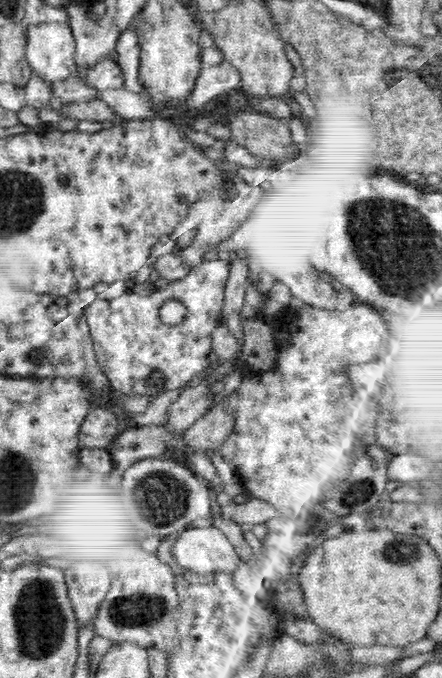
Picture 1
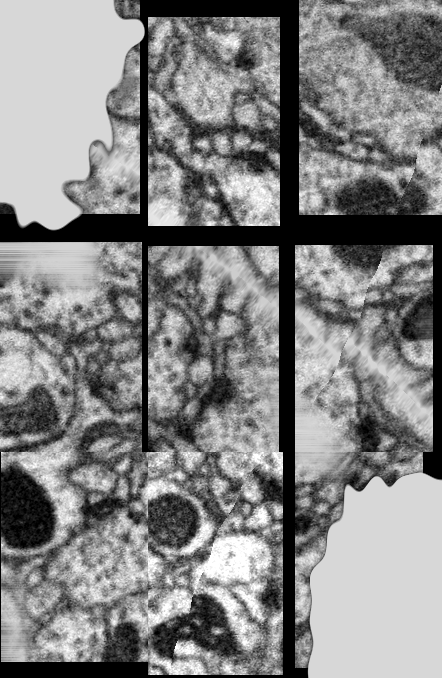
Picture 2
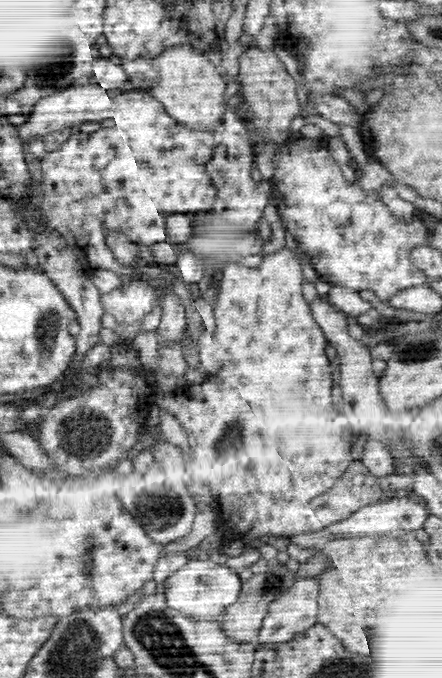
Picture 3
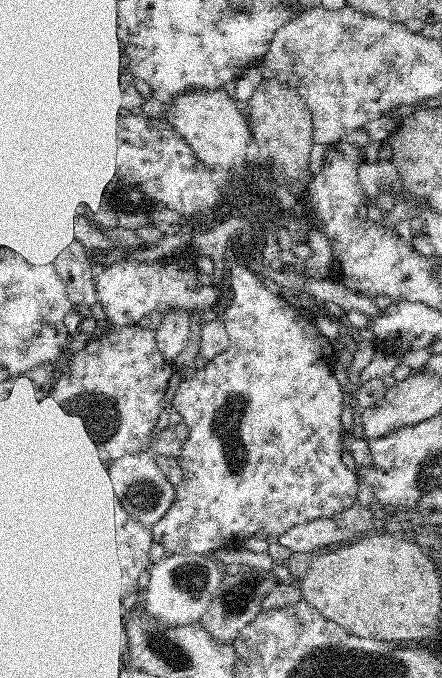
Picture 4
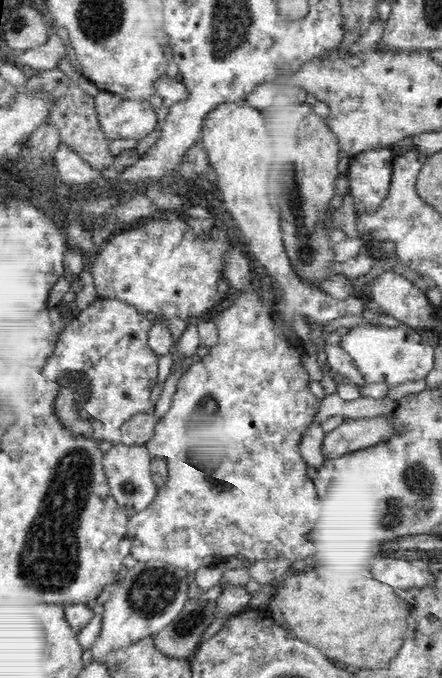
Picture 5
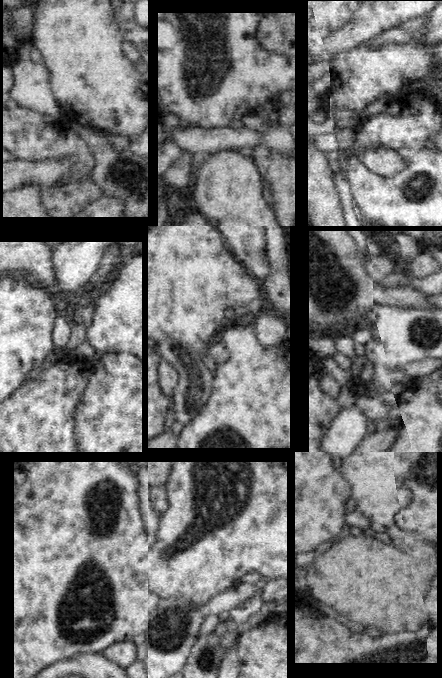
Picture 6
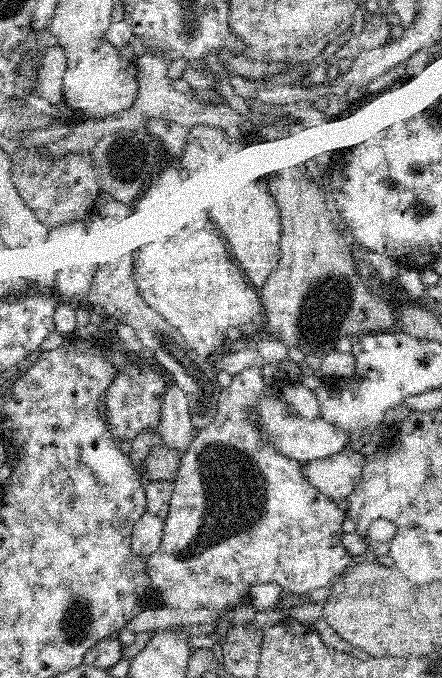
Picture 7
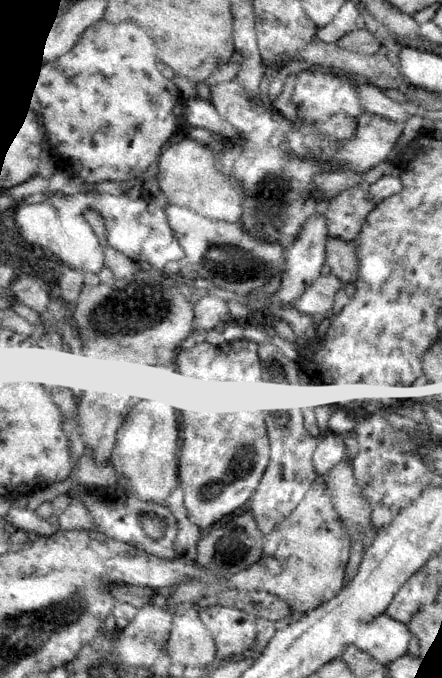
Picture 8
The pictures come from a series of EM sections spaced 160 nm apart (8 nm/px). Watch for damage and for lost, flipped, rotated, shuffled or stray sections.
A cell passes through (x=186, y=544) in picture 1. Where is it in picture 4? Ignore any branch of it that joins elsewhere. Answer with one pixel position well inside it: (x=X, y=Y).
(x=181, y=587)

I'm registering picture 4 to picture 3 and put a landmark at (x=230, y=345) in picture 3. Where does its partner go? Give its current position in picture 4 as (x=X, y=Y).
(x=243, y=358)

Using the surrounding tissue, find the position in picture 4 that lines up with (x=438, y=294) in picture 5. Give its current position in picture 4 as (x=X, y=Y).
(x=439, y=265)

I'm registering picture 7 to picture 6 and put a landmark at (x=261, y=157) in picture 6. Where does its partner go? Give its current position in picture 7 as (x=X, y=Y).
(x=243, y=121)

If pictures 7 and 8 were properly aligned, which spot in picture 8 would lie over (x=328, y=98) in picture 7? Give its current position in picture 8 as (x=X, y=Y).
(x=24, y=516)

